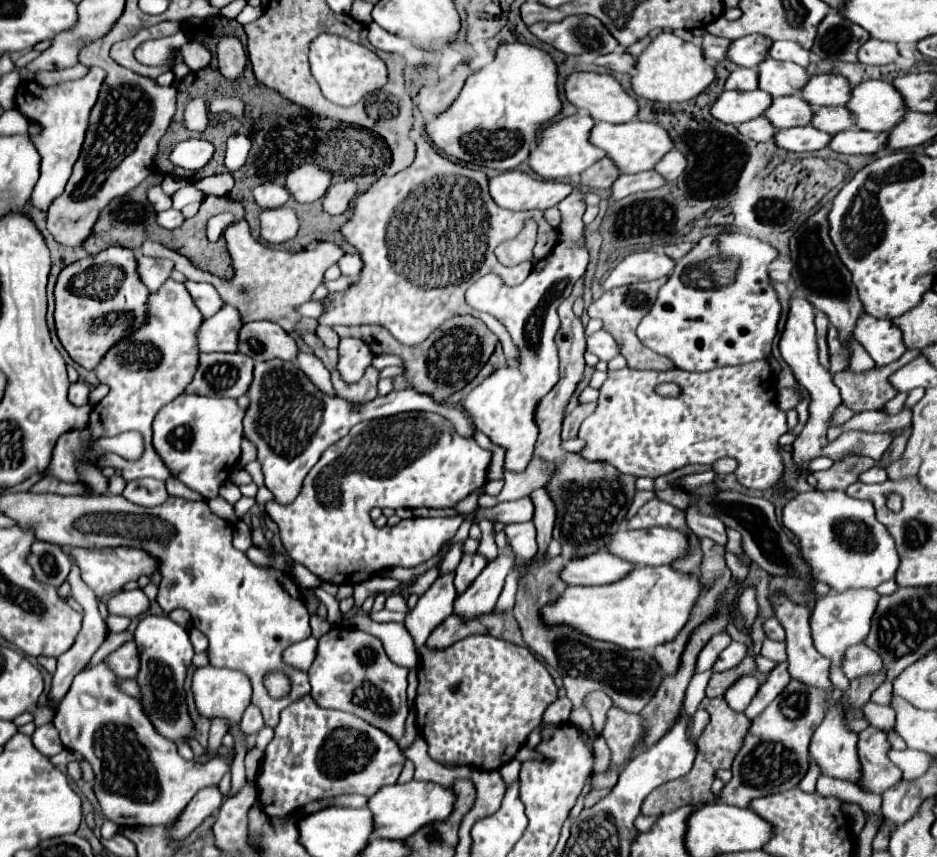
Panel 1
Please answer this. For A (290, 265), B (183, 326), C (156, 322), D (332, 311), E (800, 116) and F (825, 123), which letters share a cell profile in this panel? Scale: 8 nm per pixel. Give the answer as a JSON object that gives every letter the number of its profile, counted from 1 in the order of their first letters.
{"A":1,"B":2,"C":2,"D":3,"E":4,"F":5}

